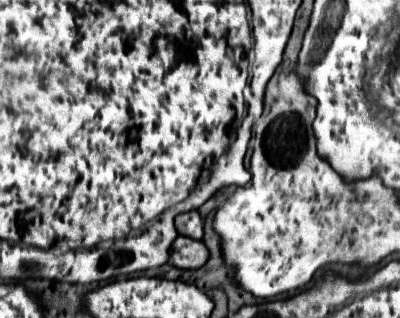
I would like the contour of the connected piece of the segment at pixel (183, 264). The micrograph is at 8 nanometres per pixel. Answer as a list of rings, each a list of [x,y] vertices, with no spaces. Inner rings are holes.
[[[179,236],[171,246],[171,264],[181,270],[197,270],[209,260],[209,250],[201,240]]]

